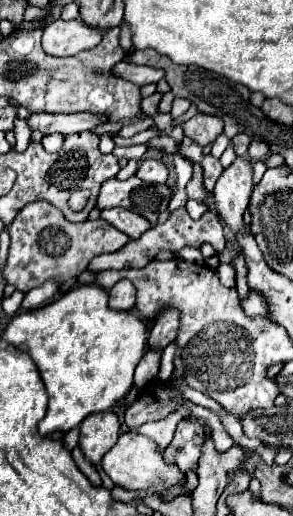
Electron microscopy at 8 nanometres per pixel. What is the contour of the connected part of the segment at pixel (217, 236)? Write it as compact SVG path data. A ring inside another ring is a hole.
M181 206L179 210L175 210L163 224L157 224L153 228L149 228L141 238L131 240L127 246L123 246L119 252L111 252L111 254L101 254L97 258L91 260L89 270L93 272L103 272L103 270L125 270L125 268L141 268L145 264L149 264L151 260L155 260L155 256L161 250L171 250L177 252L185 246L191 248L201 248L203 244L211 244L217 252L221 252L225 248L225 236L223 236L223 224L219 220L219 216L209 210L205 212L199 220L191 220L191 216L187 214L187 208Z

